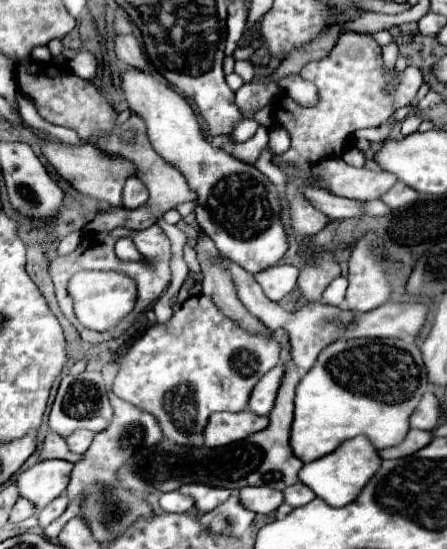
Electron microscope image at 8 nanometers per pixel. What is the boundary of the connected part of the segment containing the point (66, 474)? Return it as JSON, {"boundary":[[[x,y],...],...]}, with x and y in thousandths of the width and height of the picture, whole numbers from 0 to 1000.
{"boundary":[[[139,836],[85,840],[76,851],[58,854],[36,869],[40,894],[49,905],[67,909],[85,927],[98,927],[112,913],[143,898],[157,876],[161,851],[161,843]]]}

